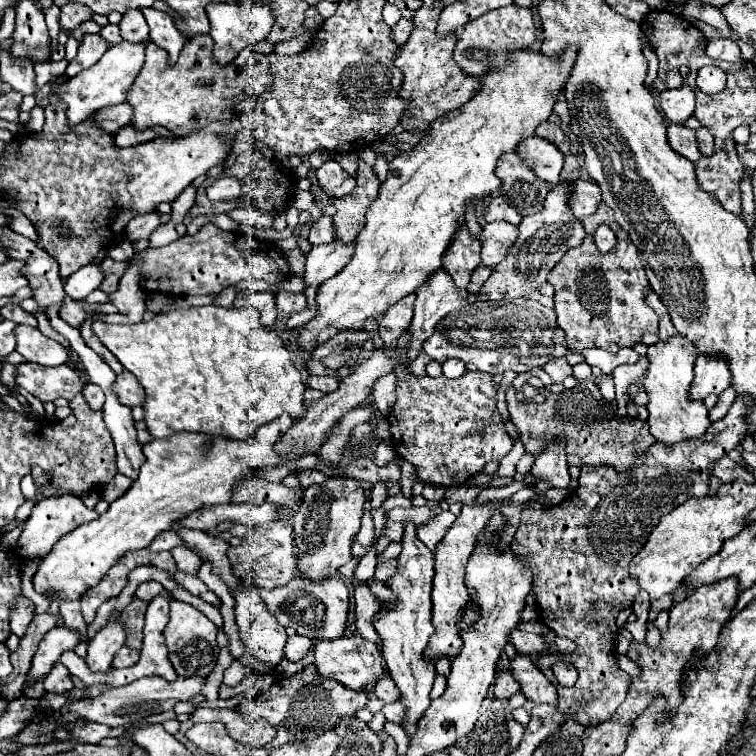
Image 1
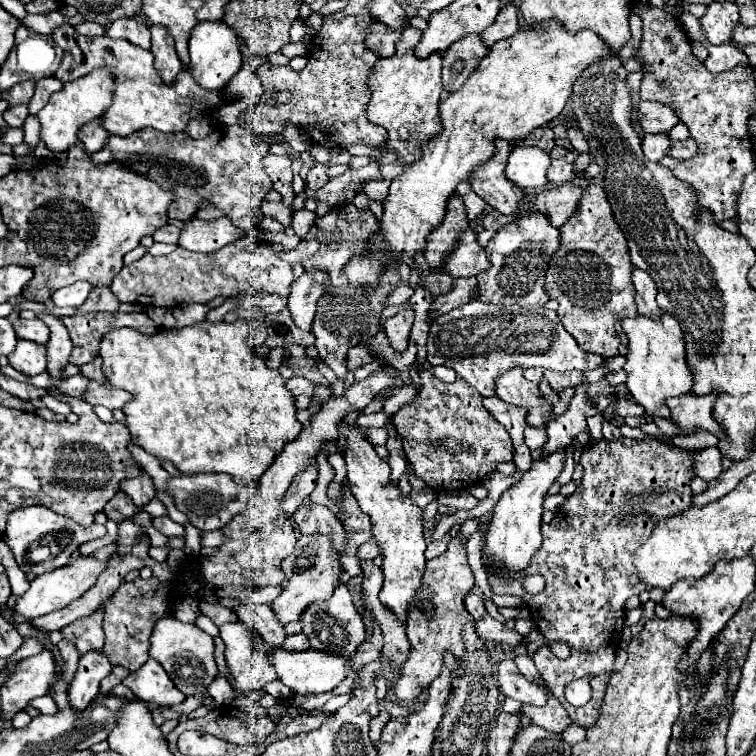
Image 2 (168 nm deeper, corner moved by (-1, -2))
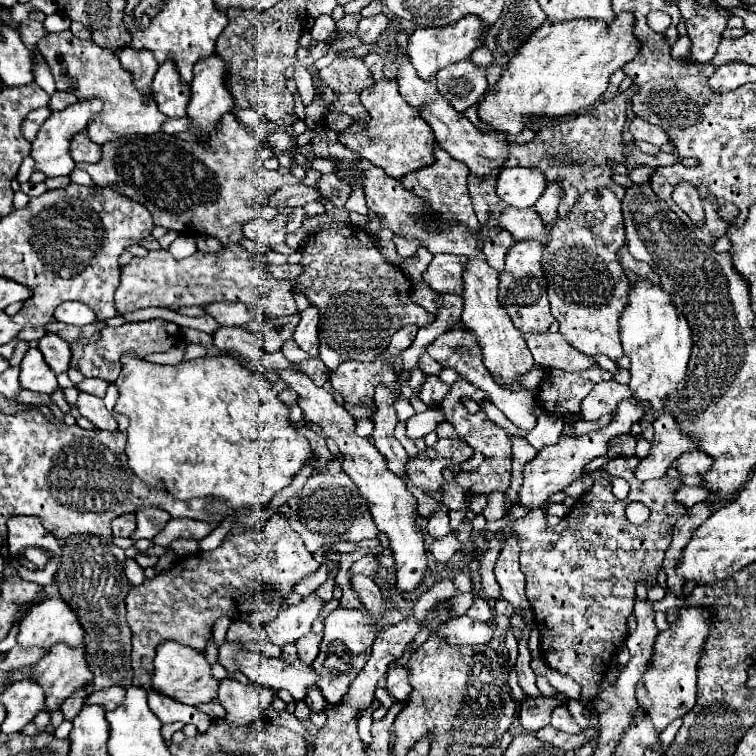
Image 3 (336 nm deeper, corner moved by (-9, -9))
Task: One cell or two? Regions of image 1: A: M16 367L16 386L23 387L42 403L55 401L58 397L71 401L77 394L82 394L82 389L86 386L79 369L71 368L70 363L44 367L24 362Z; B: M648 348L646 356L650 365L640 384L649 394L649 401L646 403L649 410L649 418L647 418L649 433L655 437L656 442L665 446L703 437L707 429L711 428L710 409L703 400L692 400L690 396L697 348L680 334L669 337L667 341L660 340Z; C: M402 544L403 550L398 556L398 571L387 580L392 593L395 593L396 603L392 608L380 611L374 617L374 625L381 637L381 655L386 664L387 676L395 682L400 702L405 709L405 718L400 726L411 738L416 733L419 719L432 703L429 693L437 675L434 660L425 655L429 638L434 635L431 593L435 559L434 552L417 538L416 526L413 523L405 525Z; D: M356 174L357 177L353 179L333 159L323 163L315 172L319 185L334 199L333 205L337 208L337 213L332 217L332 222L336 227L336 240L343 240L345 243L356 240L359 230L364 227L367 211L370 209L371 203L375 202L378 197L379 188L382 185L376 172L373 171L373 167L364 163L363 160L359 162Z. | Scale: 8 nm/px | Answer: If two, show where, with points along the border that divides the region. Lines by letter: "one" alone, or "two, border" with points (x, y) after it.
A: one
B: one
C: one
D: two, border (355, 178), (355, 184), (347, 194), (333, 198)

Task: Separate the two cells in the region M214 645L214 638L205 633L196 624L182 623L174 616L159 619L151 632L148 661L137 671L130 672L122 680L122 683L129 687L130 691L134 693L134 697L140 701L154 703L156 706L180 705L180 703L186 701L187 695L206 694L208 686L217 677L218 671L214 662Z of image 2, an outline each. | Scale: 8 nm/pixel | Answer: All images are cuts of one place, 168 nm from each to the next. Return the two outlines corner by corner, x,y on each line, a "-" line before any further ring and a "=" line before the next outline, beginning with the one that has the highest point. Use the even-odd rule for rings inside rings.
174,616
164,617
157,621
151,632
148,656
160,663
173,685
184,695
206,694
218,674
214,645
214,638
196,624
182,623
=
152,658
137,671
130,672
122,683
129,687
136,699
156,706
180,705
187,697
176,689
164,668

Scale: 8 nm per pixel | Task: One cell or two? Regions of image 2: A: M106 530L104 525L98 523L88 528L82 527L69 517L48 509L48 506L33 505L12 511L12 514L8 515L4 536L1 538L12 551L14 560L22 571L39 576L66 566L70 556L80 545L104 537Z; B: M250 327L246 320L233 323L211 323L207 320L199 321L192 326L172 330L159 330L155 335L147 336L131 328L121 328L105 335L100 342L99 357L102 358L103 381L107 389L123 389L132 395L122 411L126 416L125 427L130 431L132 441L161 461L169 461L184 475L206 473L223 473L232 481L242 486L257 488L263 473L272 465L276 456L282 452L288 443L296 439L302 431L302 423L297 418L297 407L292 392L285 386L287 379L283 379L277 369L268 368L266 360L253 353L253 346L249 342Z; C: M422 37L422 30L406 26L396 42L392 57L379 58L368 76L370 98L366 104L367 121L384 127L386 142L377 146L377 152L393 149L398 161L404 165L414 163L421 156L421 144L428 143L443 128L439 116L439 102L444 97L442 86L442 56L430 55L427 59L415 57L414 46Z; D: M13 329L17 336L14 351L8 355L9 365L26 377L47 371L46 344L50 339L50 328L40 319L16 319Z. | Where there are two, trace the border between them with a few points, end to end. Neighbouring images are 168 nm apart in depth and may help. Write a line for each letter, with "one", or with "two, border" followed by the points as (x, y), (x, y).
A: one
B: one
C: one
D: two, border (17, 338), (26, 338), (44, 345)

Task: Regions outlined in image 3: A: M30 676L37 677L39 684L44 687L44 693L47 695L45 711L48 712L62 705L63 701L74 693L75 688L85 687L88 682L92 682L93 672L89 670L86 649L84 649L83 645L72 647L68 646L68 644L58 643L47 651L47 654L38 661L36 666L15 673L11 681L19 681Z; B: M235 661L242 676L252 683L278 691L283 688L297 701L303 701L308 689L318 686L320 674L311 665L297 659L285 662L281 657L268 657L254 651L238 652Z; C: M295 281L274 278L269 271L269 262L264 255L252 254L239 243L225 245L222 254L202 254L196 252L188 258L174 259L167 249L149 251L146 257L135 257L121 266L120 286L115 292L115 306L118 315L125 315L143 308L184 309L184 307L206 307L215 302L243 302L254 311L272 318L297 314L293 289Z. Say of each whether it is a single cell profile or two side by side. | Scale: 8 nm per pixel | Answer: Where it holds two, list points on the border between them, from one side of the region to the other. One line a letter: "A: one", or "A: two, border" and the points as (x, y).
A: one
B: one
C: one

